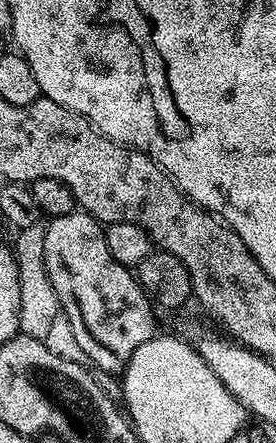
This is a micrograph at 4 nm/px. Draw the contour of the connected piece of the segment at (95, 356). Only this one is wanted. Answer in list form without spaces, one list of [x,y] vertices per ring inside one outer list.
[[[77,210],[70,214],[53,216],[47,221],[47,226],[43,270],[43,275],[48,276],[47,287],[52,288],[54,294],[58,294],[61,313],[69,320],[74,337],[88,355],[87,363],[92,366],[97,364],[101,373],[123,373],[134,350],[138,350],[138,346],[157,335],[157,313],[152,301],[136,281],[135,271],[122,266],[122,262],[114,262],[114,254],[110,254],[110,246],[106,246],[104,228],[91,214]]]

